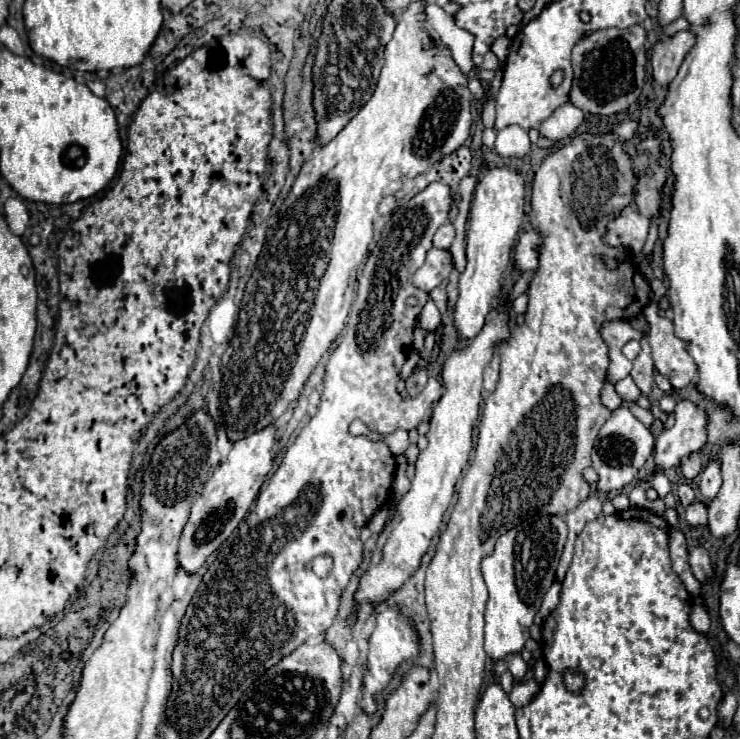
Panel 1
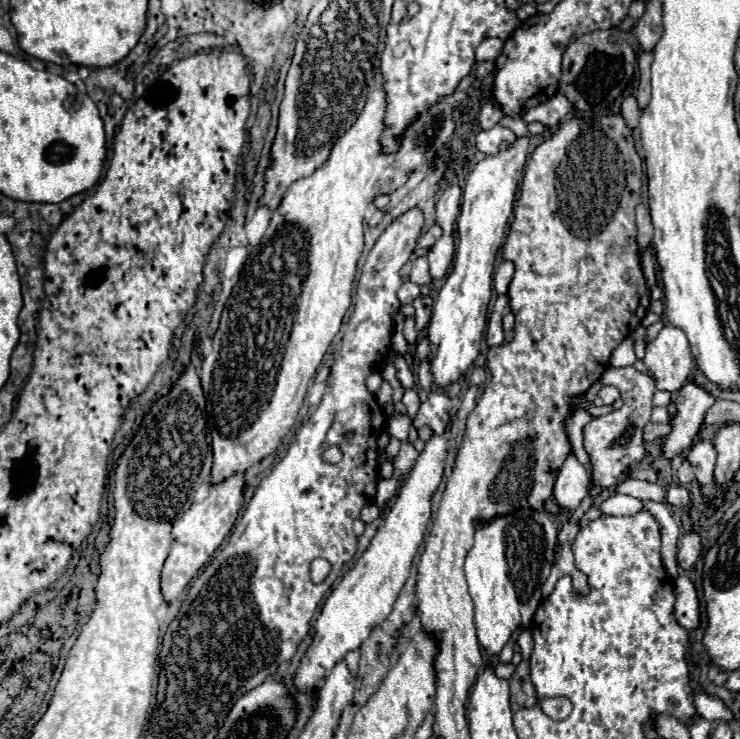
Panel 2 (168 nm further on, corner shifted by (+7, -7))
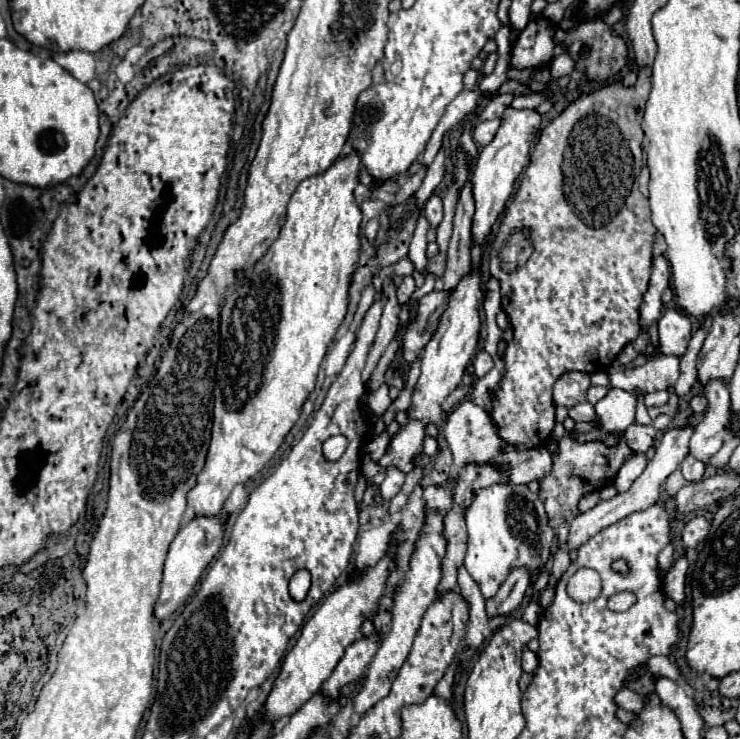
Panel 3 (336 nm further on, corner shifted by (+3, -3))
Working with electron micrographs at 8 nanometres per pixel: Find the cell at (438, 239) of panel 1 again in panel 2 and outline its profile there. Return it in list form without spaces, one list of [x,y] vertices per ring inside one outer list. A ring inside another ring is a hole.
[[[434,225],[434,227],[430,227],[430,229],[420,237],[418,247],[422,247],[422,249],[430,249],[440,237],[442,237],[442,229],[440,229],[438,225]]]

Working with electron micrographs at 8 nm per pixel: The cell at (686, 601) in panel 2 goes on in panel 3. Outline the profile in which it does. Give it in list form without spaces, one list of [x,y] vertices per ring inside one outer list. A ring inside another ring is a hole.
[[[680,557],[678,561],[674,561],[672,569],[666,573],[666,579],[664,579],[664,591],[666,591],[676,603],[682,603],[682,601],[684,601],[686,569],[688,569],[688,561],[686,561],[686,557]]]

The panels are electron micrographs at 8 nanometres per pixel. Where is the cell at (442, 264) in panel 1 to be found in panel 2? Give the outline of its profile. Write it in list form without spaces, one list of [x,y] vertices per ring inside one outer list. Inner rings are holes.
[[[404,281],[404,285],[398,291],[398,299],[400,303],[412,303],[416,297],[420,295],[420,285],[412,283],[412,281]]]

